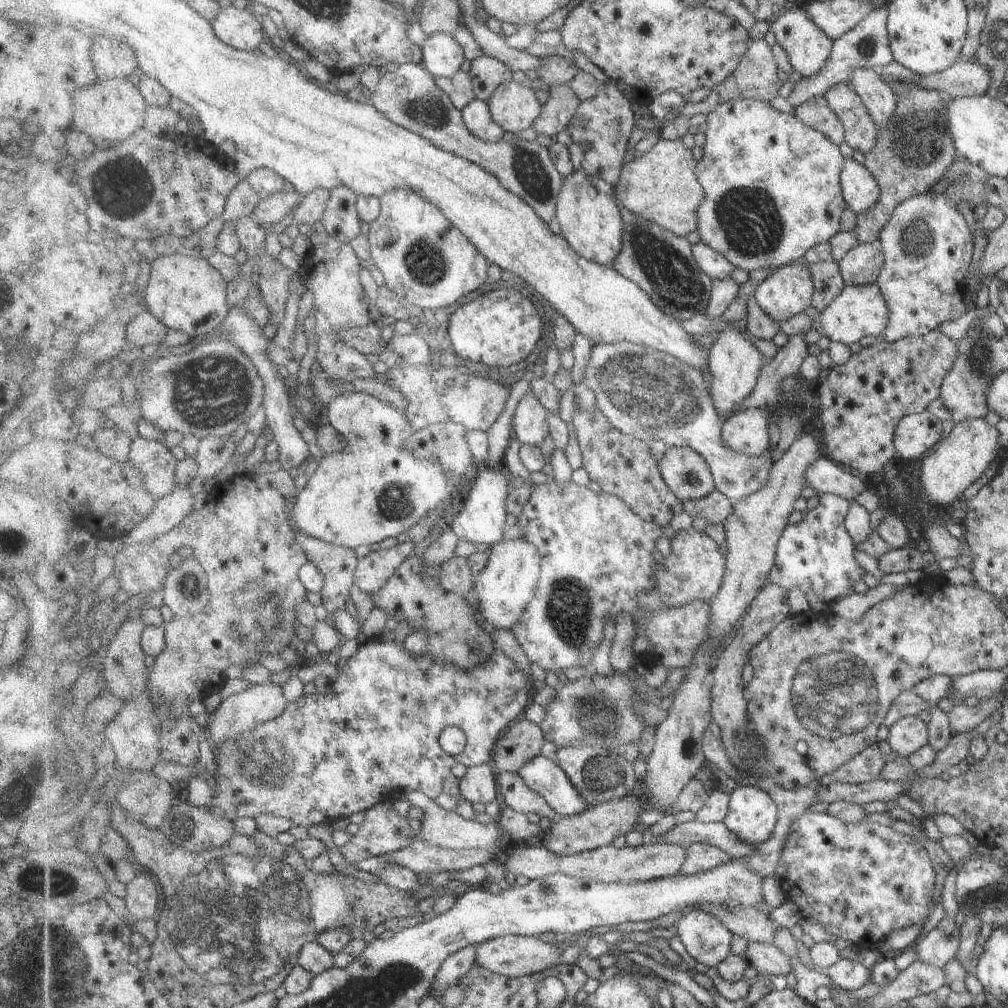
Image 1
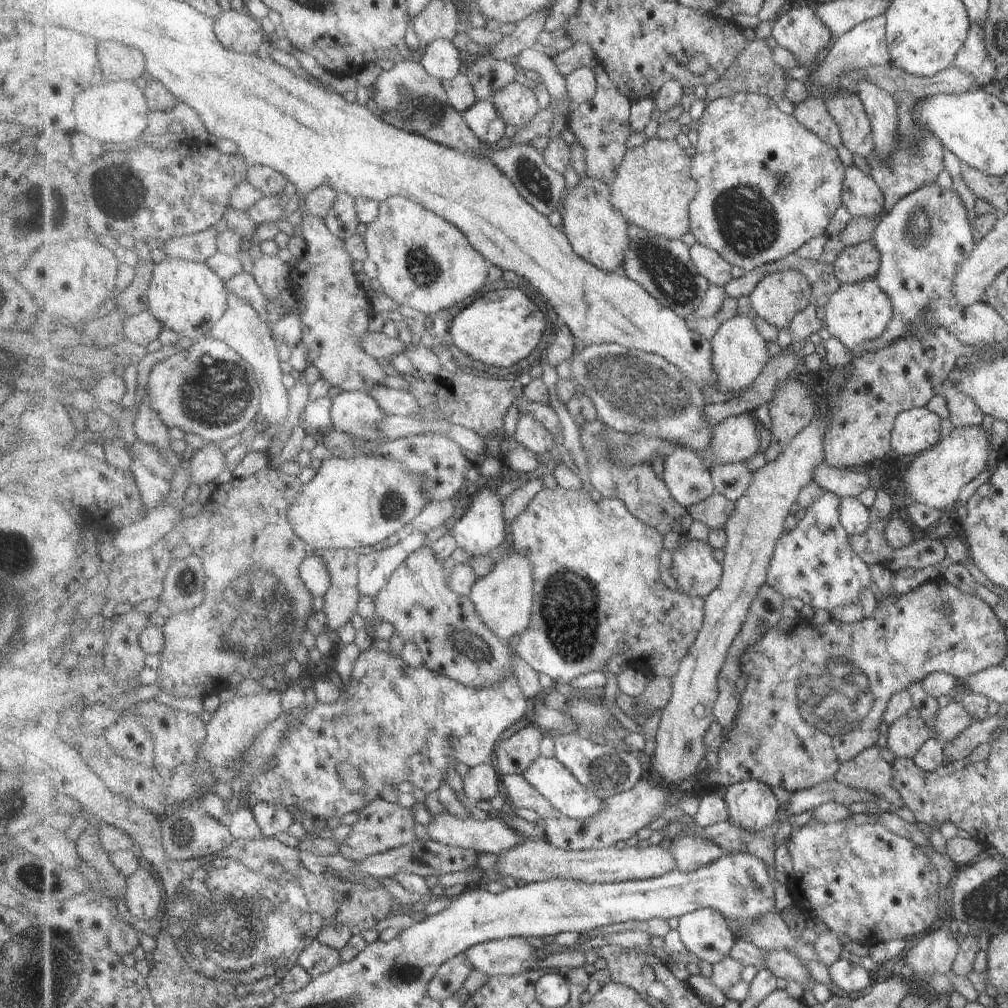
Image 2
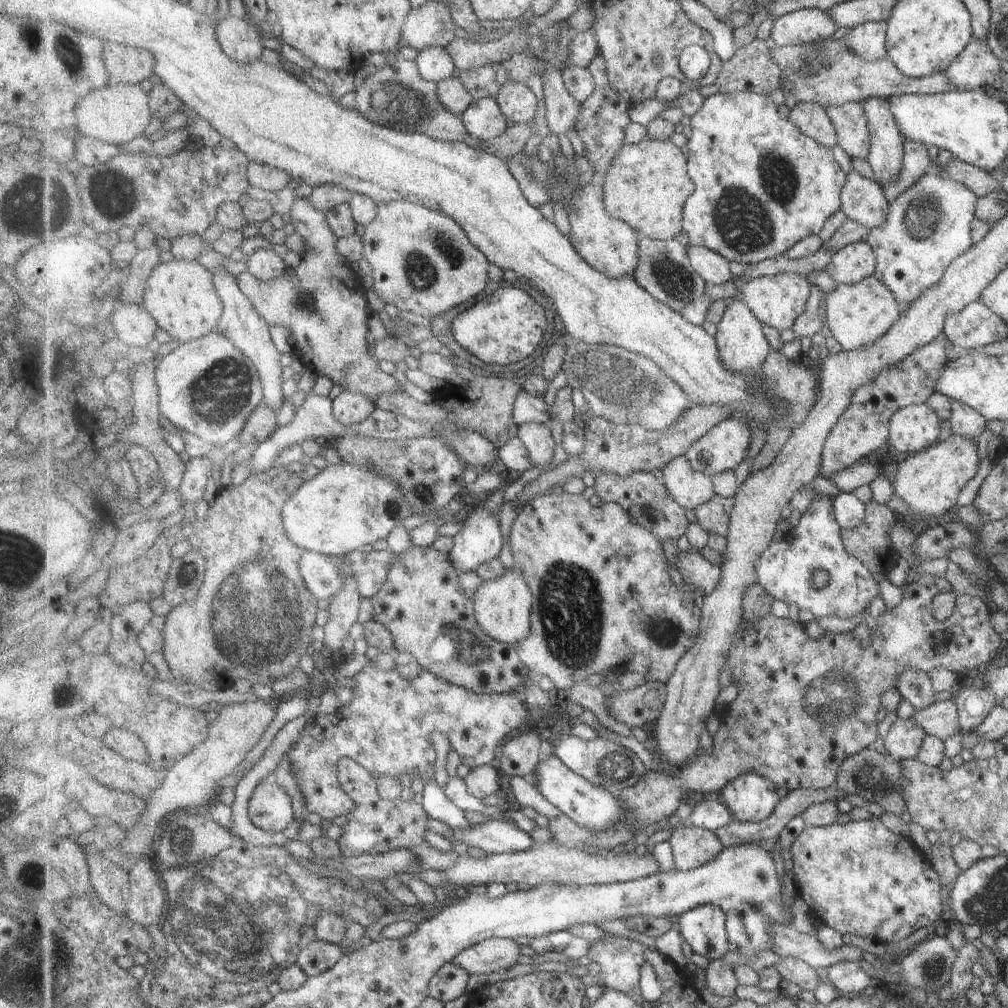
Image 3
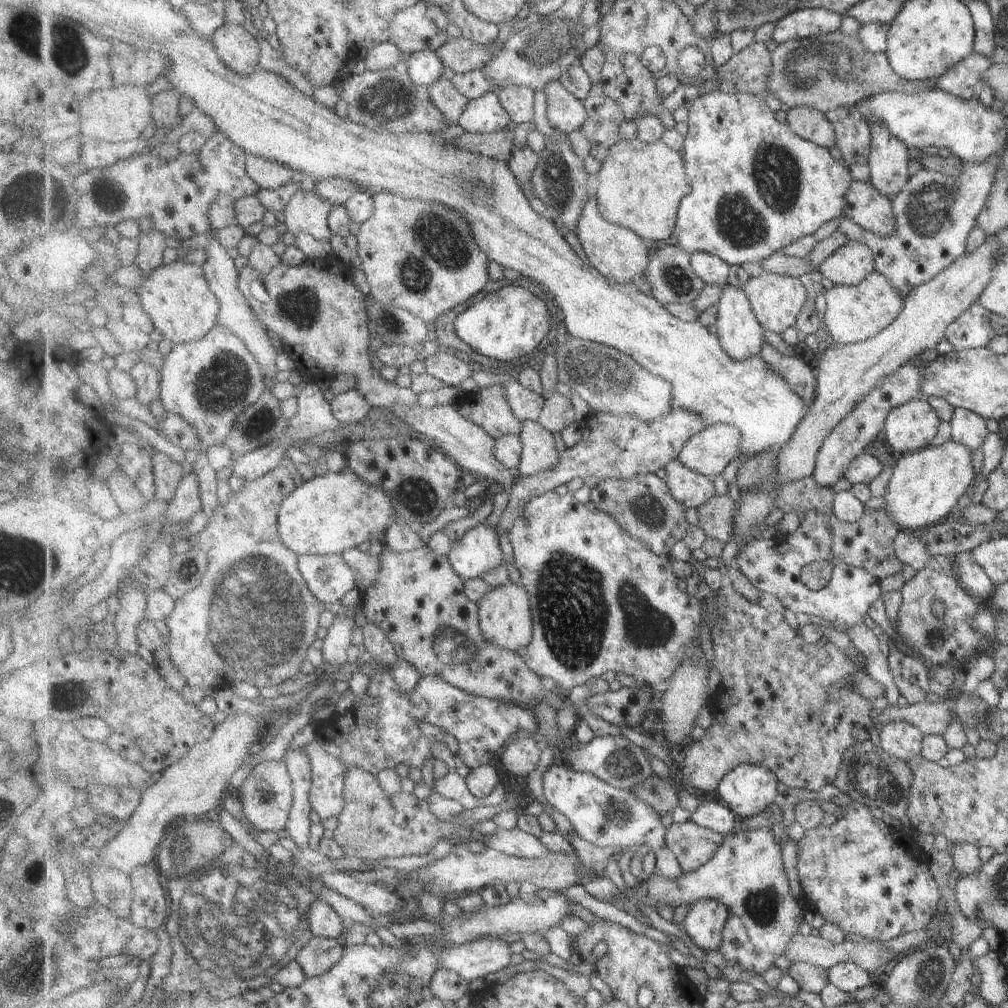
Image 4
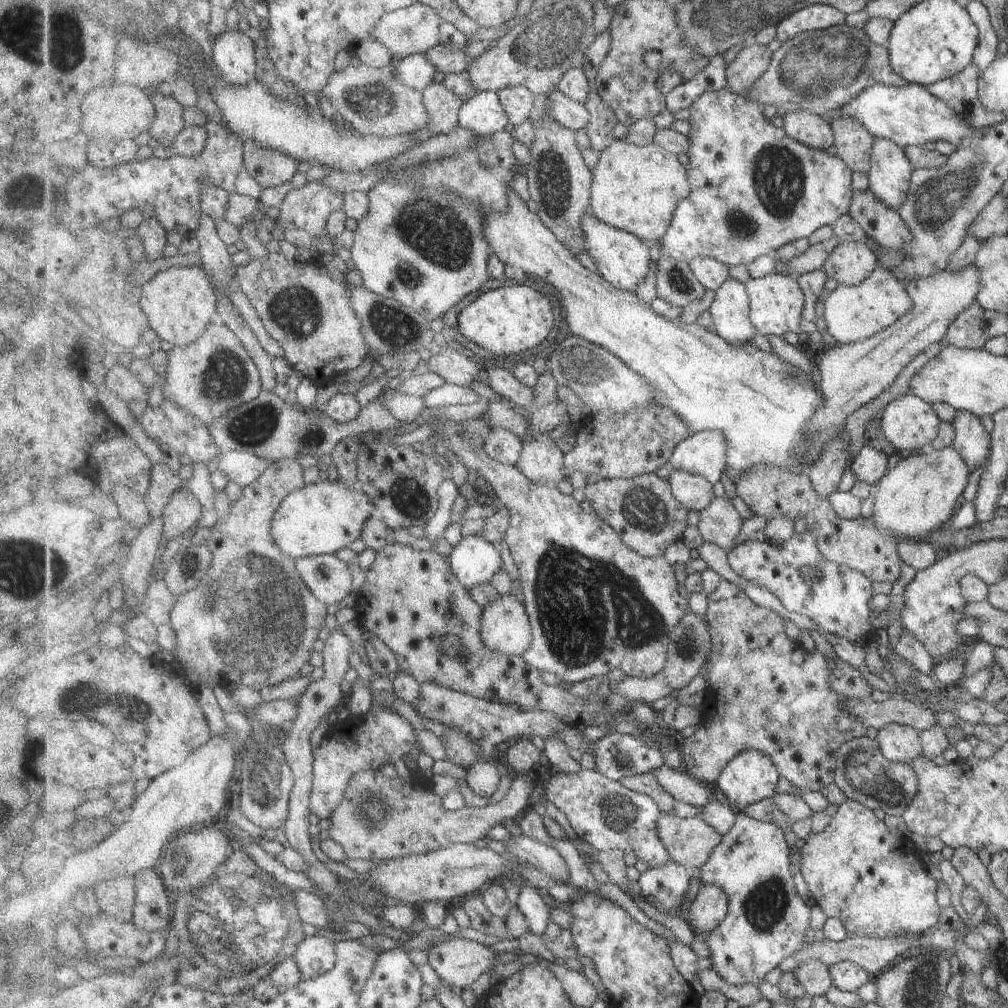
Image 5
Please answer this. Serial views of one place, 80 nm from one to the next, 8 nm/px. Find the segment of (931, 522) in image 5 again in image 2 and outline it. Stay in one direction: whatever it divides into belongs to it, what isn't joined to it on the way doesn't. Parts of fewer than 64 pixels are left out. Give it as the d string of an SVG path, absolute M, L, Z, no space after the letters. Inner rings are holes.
M981 425L953 428L951 434L914 456L901 480L905 494L935 510L958 505L959 491L983 470L989 450L988 434Z

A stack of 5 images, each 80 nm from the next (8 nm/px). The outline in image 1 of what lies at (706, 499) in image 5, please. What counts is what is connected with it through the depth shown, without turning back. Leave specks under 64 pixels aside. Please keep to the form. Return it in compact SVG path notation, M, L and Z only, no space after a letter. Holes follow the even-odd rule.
M691 447L667 449L659 465L665 482L682 502L715 492L716 482L708 462Z

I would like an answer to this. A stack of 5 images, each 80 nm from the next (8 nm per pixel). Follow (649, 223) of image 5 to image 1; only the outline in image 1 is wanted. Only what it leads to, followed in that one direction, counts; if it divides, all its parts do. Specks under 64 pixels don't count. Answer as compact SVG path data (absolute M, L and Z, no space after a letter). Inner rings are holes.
M659 138L649 152L624 166L616 186L619 203L677 236L685 237L698 230L698 210L706 197L696 175L697 167L693 151L681 139Z

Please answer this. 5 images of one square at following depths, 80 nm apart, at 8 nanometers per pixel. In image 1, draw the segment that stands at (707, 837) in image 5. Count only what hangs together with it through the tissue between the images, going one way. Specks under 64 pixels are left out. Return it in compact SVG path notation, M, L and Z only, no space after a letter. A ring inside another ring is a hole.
M693 843L686 848L686 859L681 873L693 876L699 873L712 871L733 860L721 847L709 843Z

